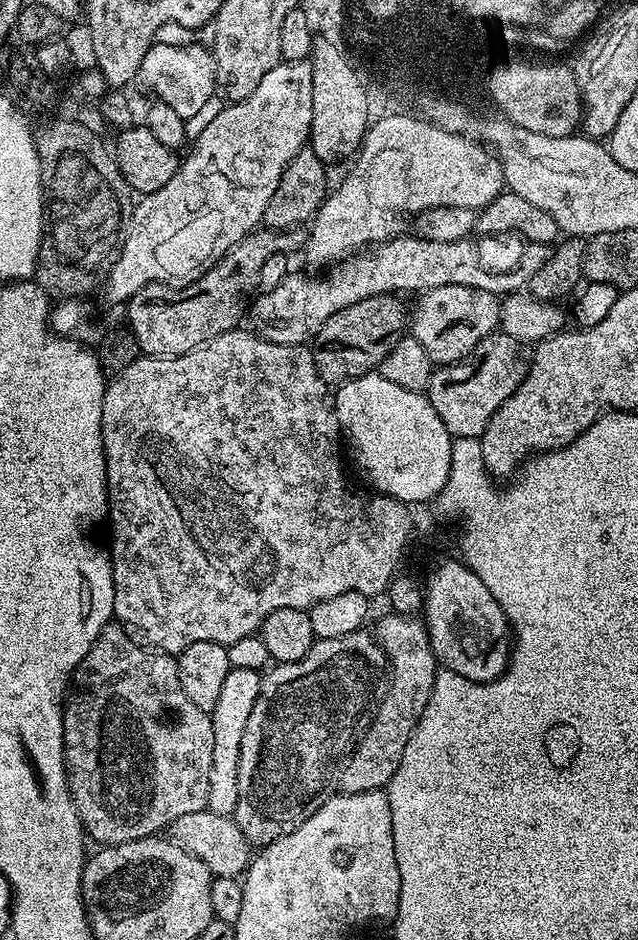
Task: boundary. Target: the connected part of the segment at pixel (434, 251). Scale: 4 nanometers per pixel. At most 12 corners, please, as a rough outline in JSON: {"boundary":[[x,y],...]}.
{"boundary":[[398,236],[326,277],[290,274],[250,304],[256,335],[307,345],[371,296],[451,284],[516,294],[549,245],[484,268],[471,239]]}

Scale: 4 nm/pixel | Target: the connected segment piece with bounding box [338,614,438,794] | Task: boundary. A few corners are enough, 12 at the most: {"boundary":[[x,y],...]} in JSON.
{"boundary":[[423,619],[374,635],[390,679],[340,792],[387,789],[426,710],[438,665]]}

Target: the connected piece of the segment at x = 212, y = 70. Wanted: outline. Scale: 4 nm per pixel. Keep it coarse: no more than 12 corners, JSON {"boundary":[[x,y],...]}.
{"boundary":[[153,43],[139,79],[191,121],[217,95],[207,47]]}

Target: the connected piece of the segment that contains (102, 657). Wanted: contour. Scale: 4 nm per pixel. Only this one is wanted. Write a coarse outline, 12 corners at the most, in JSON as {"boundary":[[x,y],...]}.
{"boundary":[[109,622],[73,672],[64,766],[100,846],[207,808],[211,715]]}

